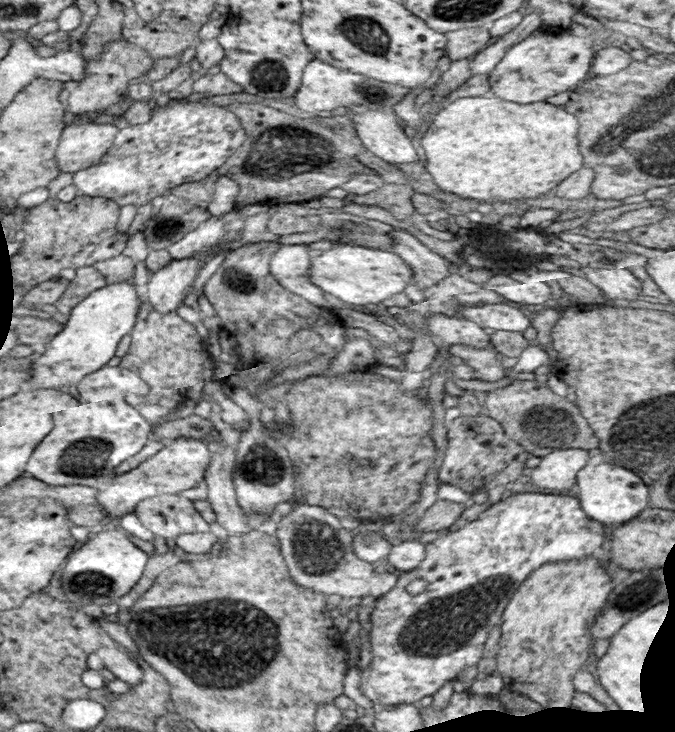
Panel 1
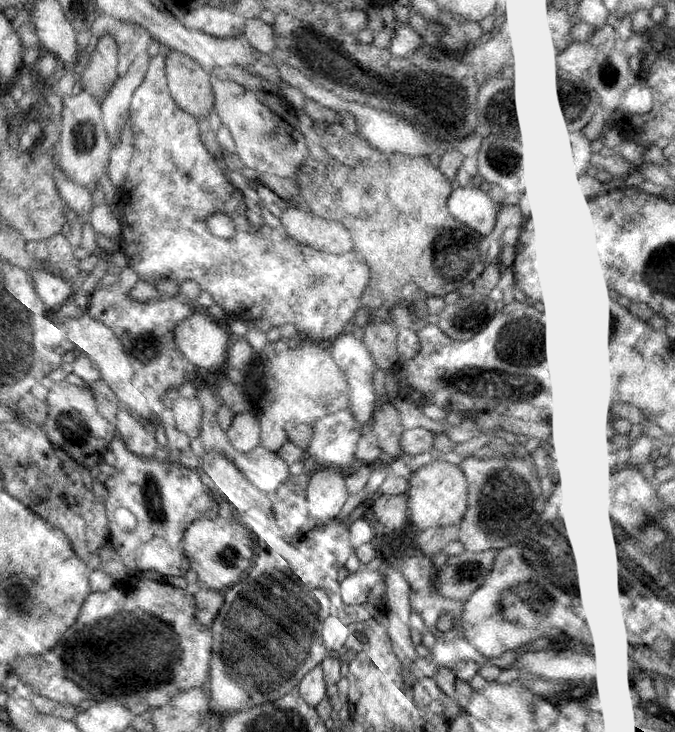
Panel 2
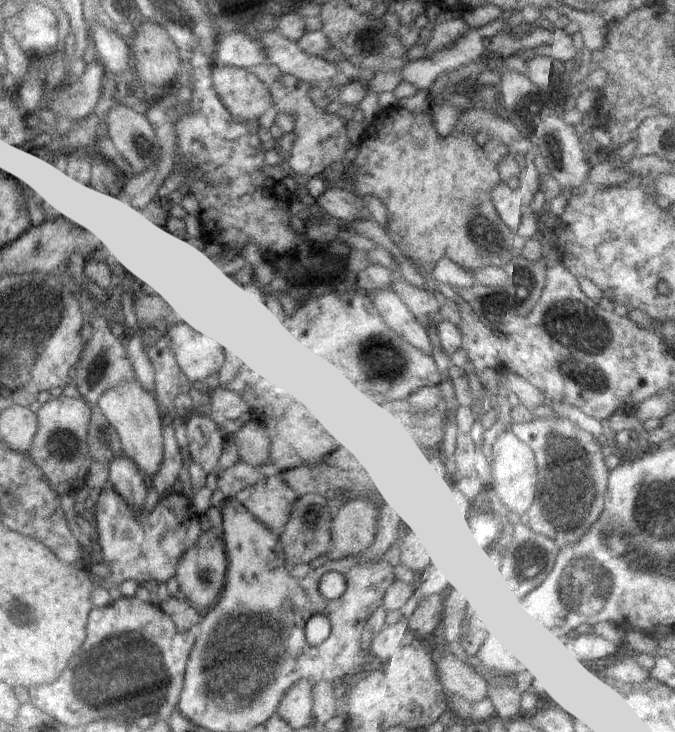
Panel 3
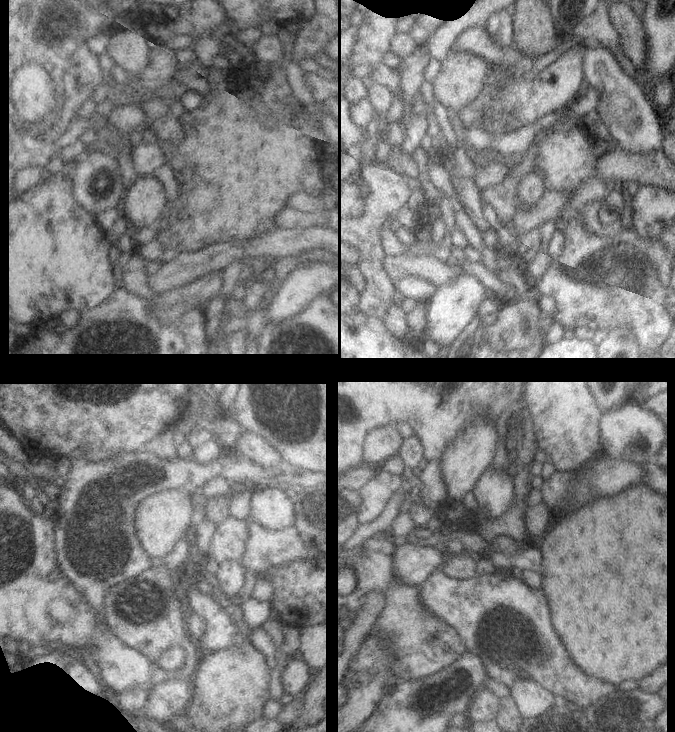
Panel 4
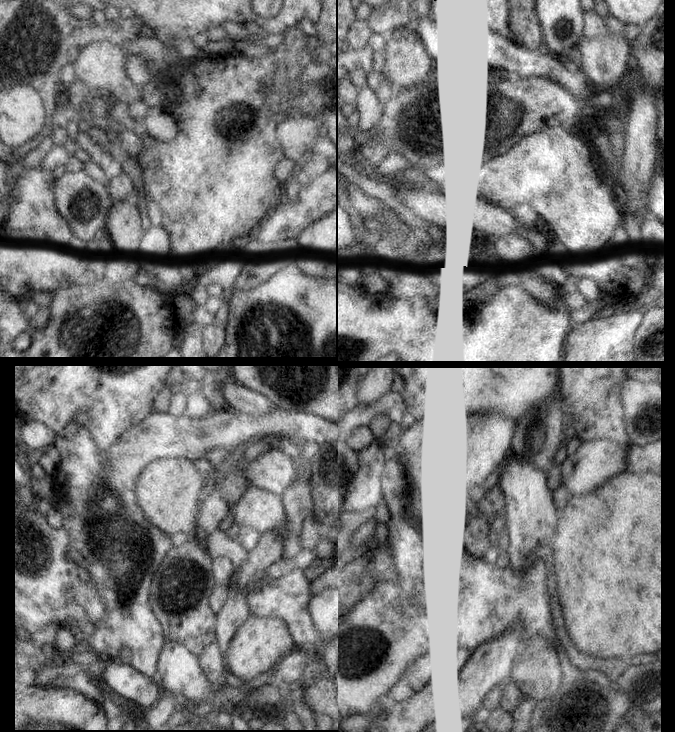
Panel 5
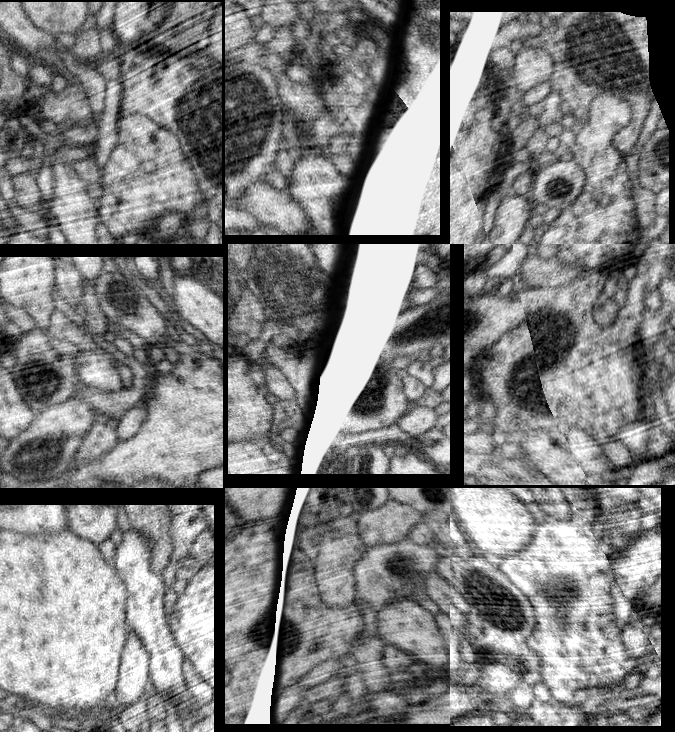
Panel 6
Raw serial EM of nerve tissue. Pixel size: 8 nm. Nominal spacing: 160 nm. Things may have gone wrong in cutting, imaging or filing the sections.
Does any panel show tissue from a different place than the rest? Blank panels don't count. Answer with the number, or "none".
1

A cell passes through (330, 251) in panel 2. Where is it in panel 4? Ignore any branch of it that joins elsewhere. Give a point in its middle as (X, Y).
(347, 202)

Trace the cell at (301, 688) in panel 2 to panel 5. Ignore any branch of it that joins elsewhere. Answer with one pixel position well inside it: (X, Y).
(329, 609)

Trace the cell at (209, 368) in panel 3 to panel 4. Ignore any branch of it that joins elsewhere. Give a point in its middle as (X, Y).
(451, 309)

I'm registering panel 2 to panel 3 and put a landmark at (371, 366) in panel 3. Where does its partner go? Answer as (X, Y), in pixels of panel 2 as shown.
(318, 386)

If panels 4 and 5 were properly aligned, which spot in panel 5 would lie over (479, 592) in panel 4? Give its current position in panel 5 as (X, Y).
(495, 582)

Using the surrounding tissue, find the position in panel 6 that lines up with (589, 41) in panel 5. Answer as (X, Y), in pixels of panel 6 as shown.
(96, 45)

